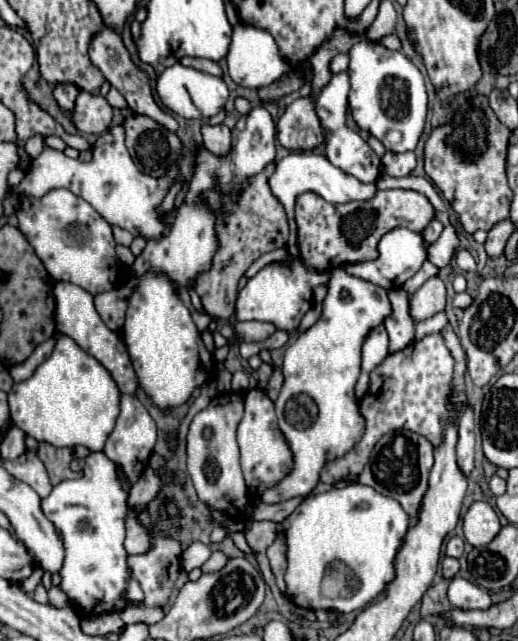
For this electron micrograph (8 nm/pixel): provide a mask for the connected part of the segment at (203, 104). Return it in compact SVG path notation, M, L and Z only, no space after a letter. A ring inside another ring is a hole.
M178 62L174 66L168 66L158 76L156 92L162 100L162 104L182 118L210 118L210 116L218 114L228 100L228 88L222 78L214 78L212 74L206 74L206 72L200 72L194 68L186 68Z

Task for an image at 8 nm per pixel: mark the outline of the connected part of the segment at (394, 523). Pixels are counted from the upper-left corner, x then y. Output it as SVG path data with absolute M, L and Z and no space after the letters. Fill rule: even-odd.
M358 482L304 498L282 522L288 560L286 594L296 606L306 610L324 608L348 614L368 606L394 578L394 556L408 526L410 518L400 502ZM338 560L340 570L334 568ZM328 568L330 572L346 572L344 592L338 594L338 598L328 598L322 592L322 578Z

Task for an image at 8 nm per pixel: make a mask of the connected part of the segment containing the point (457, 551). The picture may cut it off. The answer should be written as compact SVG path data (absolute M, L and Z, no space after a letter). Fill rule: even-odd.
M452 536L446 544L446 556L452 556L452 558L460 558L464 552L464 540L460 536Z

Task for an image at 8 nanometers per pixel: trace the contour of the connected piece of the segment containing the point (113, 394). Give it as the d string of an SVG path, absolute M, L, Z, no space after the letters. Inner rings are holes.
M56 332L54 340L56 340L56 346L54 346L52 356L34 370L32 378L14 384L14 388L8 392L12 424L18 426L20 430L24 430L28 436L36 438L38 442L44 440L58 448L80 444L80 446L90 448L92 452L102 450L104 442L108 440L108 436L114 430L118 414L120 414L120 390L118 390L114 378L108 374L108 370L96 358L92 358L88 352L84 352L72 338Z

